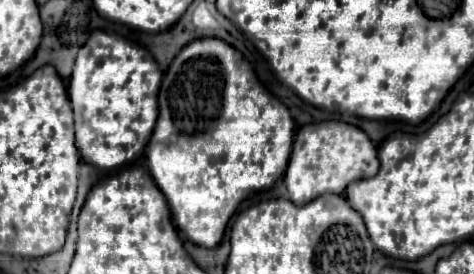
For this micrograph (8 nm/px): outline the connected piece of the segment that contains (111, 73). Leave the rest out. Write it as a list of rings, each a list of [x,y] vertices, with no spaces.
[[[95,30],[89,36],[79,50],[69,82],[69,100],[75,112],[75,146],[87,164],[117,168],[141,156],[157,120],[159,84],[161,70],[145,48],[101,30]]]

